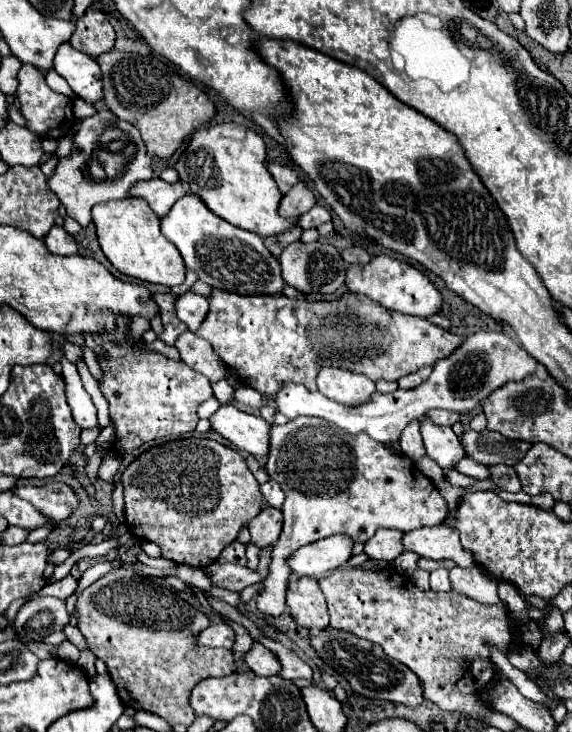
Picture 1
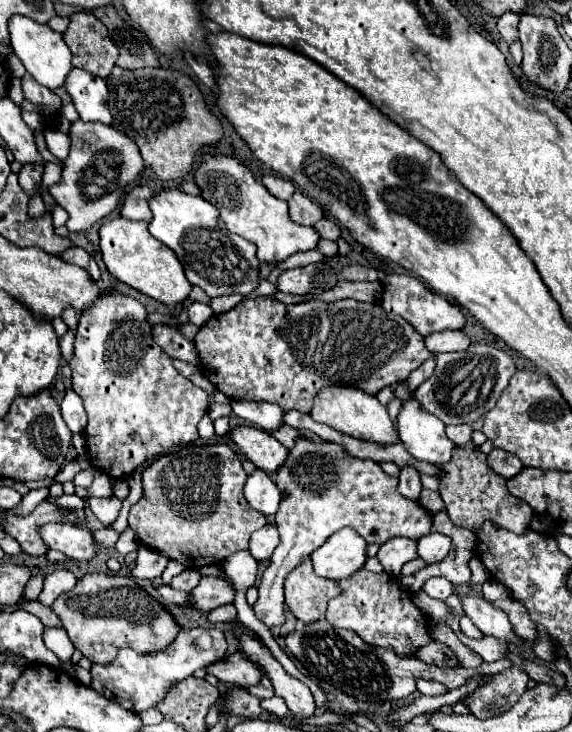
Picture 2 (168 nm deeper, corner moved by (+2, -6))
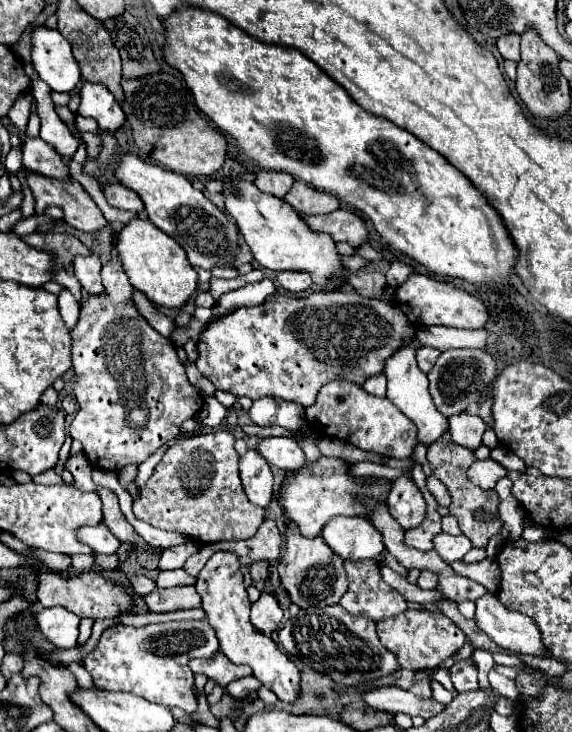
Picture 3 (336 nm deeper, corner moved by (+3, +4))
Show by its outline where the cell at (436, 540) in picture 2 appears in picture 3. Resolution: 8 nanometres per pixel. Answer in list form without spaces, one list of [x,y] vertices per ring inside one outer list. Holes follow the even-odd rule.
[[[446,532],[436,534],[436,538],[432,538],[432,542],[434,542],[434,550],[440,554],[440,558],[444,562],[460,560],[472,548],[472,542],[466,536],[452,536]]]

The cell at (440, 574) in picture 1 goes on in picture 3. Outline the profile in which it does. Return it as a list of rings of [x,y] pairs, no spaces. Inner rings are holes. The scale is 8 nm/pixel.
[[[422,570],[420,572],[420,578],[418,578],[418,586],[424,588],[424,590],[432,590],[438,586],[438,578],[436,574],[432,574],[430,570]]]

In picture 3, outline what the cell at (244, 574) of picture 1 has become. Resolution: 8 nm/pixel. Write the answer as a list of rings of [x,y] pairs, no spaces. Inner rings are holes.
[[[174,586],[174,588],[156,588],[144,596],[152,612],[174,612],[184,608],[200,608],[202,600],[196,586]]]

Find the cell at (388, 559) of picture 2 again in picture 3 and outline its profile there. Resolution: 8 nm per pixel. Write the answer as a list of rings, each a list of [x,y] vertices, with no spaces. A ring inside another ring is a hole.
[[[424,488],[422,494],[424,494],[426,504],[428,504],[426,518],[424,518],[424,522],[420,526],[404,532],[404,544],[412,546],[412,548],[418,548],[418,550],[432,550],[432,536],[442,530],[440,528],[440,514],[436,512],[438,504],[432,498],[432,494],[428,492],[428,488]]]

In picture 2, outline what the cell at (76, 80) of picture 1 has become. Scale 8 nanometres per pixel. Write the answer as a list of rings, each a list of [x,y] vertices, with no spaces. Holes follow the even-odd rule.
[[[73,68],[69,72],[65,88],[71,94],[71,100],[83,122],[103,122],[103,124],[113,122],[113,116],[107,106],[109,92],[105,80],[87,74],[85,70]]]

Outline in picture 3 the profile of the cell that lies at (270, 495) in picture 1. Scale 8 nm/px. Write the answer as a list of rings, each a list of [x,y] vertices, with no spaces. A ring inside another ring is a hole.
[[[248,450],[242,458],[240,458],[240,480],[244,486],[246,496],[256,504],[266,508],[272,500],[272,470],[268,466],[268,462],[256,452],[256,450]]]

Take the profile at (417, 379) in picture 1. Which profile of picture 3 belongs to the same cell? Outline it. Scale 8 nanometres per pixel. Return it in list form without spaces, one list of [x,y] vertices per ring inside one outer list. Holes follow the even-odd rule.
[[[416,346],[416,360],[418,360],[418,366],[422,372],[428,372],[436,364],[438,356],[440,356],[440,350],[436,350],[436,348]]]

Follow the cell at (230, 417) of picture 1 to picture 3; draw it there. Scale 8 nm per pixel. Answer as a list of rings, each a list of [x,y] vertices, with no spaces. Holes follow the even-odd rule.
[[[286,436],[260,438],[256,450],[266,458],[266,462],[270,462],[270,466],[282,468],[286,472],[298,470],[306,462],[304,452],[296,444],[296,440],[294,438],[286,438]]]

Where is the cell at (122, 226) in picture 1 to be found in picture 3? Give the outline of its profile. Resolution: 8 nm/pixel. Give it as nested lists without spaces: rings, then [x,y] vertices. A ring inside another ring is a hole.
[[[132,218],[116,234],[116,252],[124,266],[124,272],[130,278],[130,284],[144,292],[154,304],[166,308],[180,308],[194,292],[198,274],[190,266],[184,250],[174,238],[168,238],[162,230],[152,226],[148,218]]]

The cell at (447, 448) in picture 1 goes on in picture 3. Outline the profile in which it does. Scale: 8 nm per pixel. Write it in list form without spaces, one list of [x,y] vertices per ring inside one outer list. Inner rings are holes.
[[[414,342],[402,346],[392,358],[388,358],[386,362],[386,380],[388,380],[388,394],[386,398],[392,400],[394,406],[400,408],[400,412],[404,412],[418,428],[418,442],[430,446],[432,442],[436,442],[436,438],[444,436],[448,432],[448,420],[444,414],[440,414],[432,402],[432,396],[428,392],[428,378],[426,374],[416,366],[416,358],[414,358]]]

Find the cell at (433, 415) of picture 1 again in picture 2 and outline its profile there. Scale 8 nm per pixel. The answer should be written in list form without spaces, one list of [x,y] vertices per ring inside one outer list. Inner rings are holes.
[[[461,424],[461,426],[447,426],[447,436],[453,444],[461,446],[461,444],[467,444],[471,442],[471,434],[473,434],[473,428],[469,424]]]

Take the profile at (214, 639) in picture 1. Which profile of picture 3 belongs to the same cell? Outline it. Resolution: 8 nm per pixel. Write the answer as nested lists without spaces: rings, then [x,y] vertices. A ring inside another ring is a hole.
[[[206,620],[164,622],[142,628],[110,626],[104,630],[96,650],[84,658],[84,668],[90,672],[94,684],[104,690],[132,692],[166,708],[178,706],[184,712],[196,712],[198,700],[192,692],[194,674],[188,662],[192,658],[208,658],[218,650],[218,638]]]

